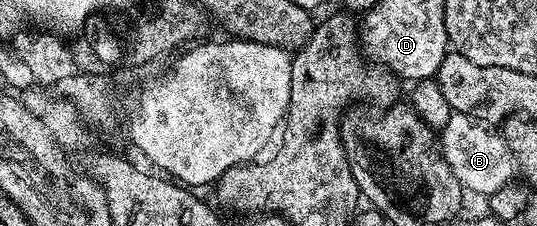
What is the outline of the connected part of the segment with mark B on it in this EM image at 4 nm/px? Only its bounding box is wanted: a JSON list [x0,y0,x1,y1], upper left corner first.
[439,112,515,198]

